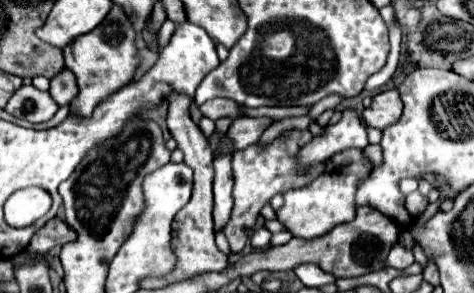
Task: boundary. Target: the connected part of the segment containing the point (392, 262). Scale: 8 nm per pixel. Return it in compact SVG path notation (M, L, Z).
M399 240L393 244L393 248L391 248L389 252L391 252L391 254L389 254L389 258L385 258L385 268L405 270L405 268L409 268L409 266L415 262L413 252L411 252L411 250L407 250L405 246L401 246L401 242L399 242Z

